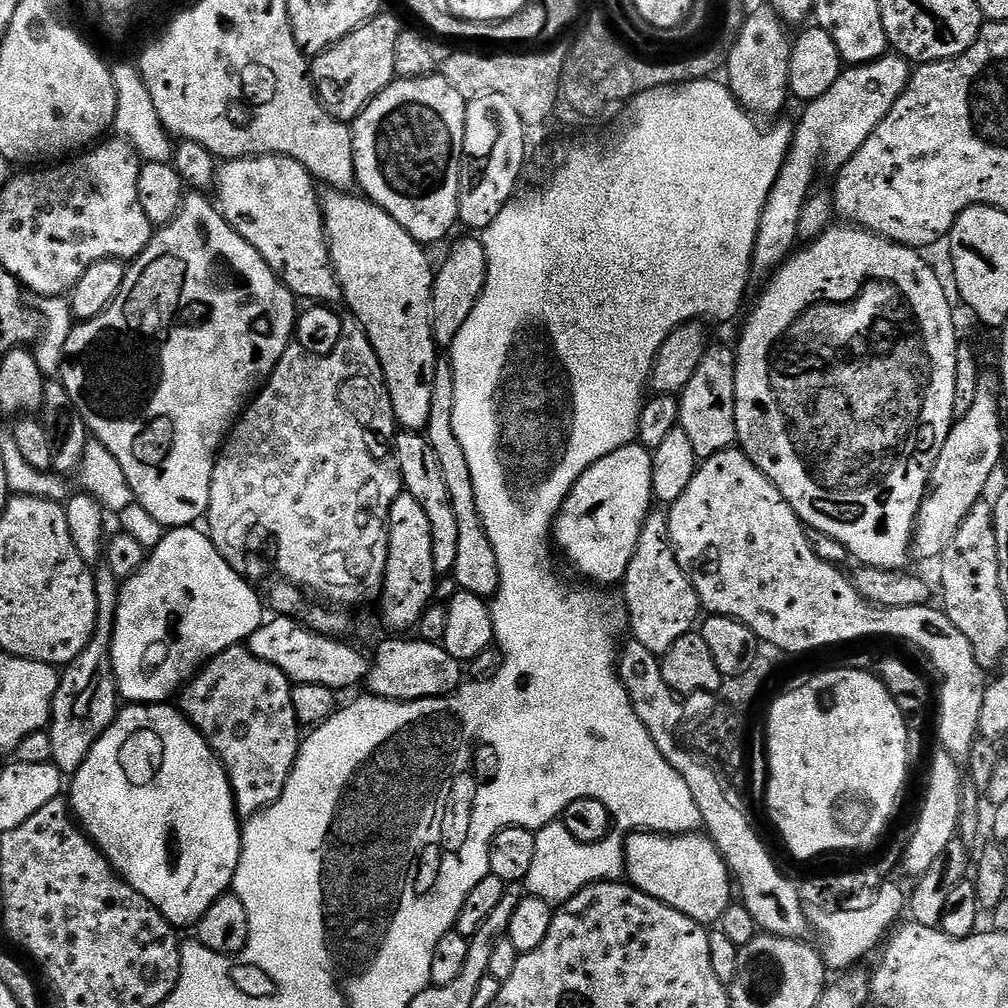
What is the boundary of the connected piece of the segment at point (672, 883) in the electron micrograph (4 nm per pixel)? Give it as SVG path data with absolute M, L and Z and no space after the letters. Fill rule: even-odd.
M637 830L625 839L622 868L628 871L626 880L633 888L650 894L650 898L658 898L705 926L715 925L734 900L734 880L728 864L707 834L665 836Z

